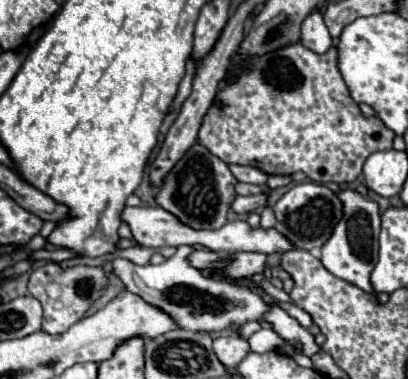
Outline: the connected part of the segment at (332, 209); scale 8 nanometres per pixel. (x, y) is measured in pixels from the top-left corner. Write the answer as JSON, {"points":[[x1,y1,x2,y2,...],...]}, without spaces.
{"points":[[307,180,295,184,287,194,283,194,279,202,273,206,273,212,277,218,275,228,283,236,287,236,295,246,303,250,315,250,327,242,335,224,341,220,341,200,335,196,331,188]]}

